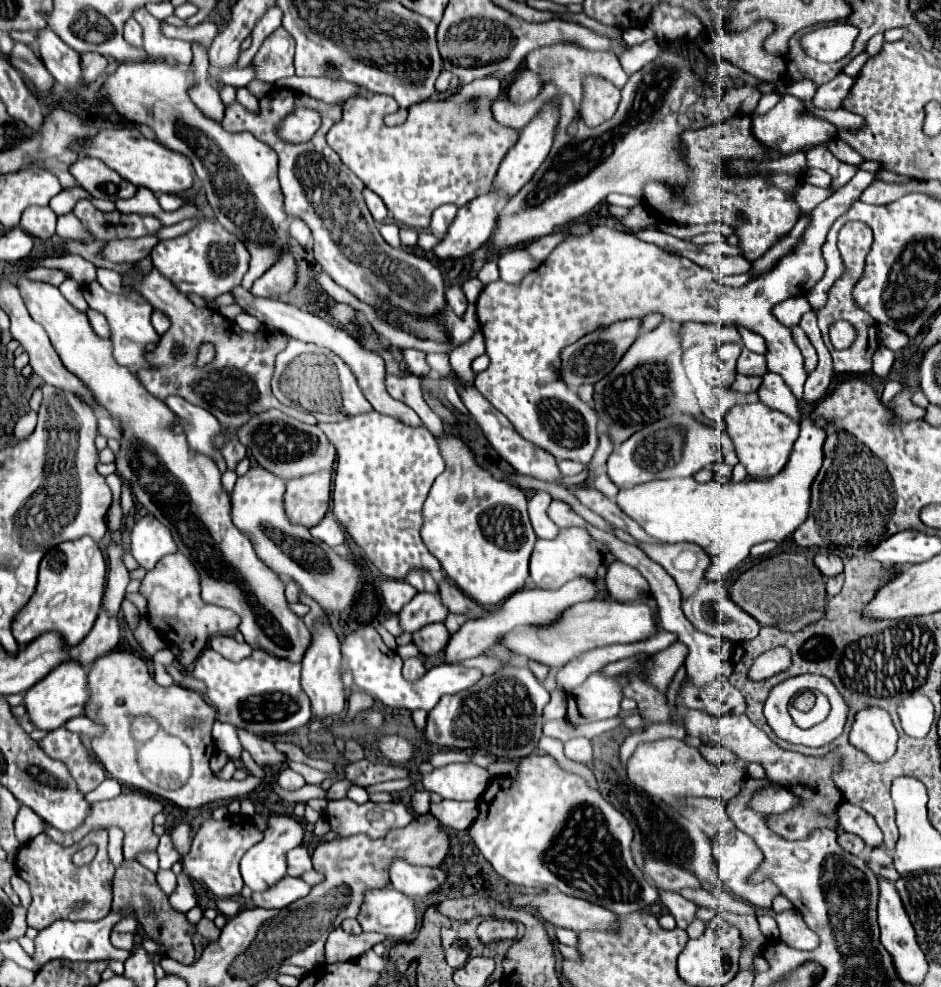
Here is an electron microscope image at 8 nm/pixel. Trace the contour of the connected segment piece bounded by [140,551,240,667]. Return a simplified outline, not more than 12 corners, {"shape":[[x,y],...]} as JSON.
{"shape":[[180,551],[146,573],[150,625],[178,637],[188,667],[240,617],[204,603],[200,575]]}

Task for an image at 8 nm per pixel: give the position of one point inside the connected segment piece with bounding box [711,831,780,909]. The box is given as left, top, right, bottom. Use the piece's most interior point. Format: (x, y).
(736, 856)

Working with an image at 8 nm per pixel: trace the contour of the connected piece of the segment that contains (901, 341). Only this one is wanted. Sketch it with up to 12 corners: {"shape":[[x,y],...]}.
{"shape":[[878,327],[880,345],[900,351],[910,343],[906,333]]}

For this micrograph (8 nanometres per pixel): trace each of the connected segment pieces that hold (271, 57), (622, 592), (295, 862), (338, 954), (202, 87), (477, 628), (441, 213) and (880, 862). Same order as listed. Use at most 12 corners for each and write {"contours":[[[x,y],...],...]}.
{"contours":[[[278,27],[252,59],[254,77],[294,75],[294,39]],[[612,563],[606,587],[616,601],[648,595],[648,581],[626,563]],[[304,845],[288,851],[288,875],[300,877],[312,869]],[[342,929],[326,941],[326,963],[354,961],[386,937]],[[192,45],[194,87],[188,97],[216,123],[224,117],[208,83],[208,51]],[[584,577],[552,589],[520,589],[500,611],[451,635],[446,663],[494,647],[520,625],[552,623],[598,595]],[[442,205],[432,215],[430,231],[444,237],[456,217],[456,205]],[[884,847],[868,849],[868,859],[878,867],[892,865]]]}

